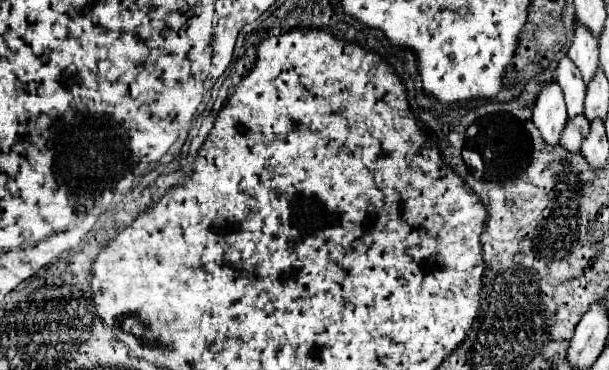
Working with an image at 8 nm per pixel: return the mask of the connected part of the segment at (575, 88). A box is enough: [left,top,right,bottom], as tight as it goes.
[556,54,586,116]

